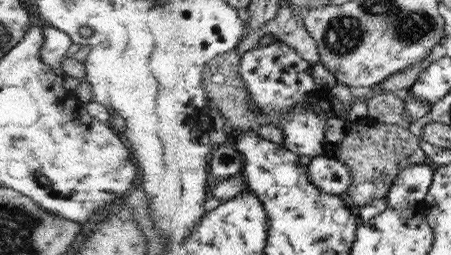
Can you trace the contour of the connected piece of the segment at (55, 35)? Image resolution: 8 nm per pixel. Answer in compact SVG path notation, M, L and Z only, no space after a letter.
M45 24L43 40L45 41L40 50L40 57L55 75L64 75L61 70L61 62L72 45L69 35Z

